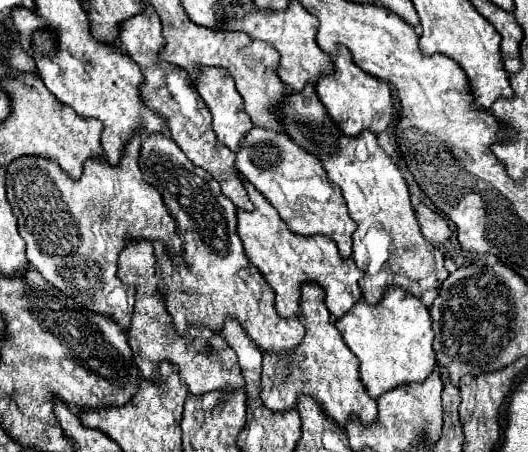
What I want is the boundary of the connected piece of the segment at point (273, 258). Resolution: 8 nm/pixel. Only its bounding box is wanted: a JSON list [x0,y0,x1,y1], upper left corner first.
[237,180,363,318]

